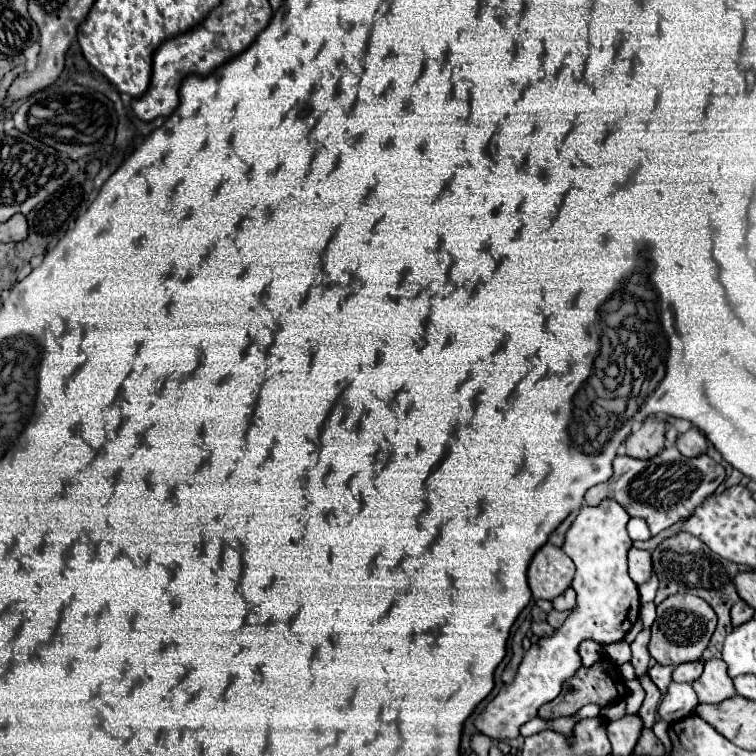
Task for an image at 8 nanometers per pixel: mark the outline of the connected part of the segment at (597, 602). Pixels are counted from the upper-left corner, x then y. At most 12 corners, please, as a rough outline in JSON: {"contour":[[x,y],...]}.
{"contour":[[582,506],[562,550],[576,606],[524,652],[474,718],[492,740],[560,694],[578,646],[624,640],[640,614],[628,576],[630,516]]}

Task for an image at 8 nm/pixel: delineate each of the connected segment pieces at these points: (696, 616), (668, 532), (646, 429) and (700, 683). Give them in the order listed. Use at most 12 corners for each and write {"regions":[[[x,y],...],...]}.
{"regions":[[[674,594],[656,608],[648,652],[694,662],[716,630],[708,602]],[[686,520],[670,528],[647,541],[633,541],[633,546],[652,553],[665,538],[674,535]],[[644,420],[626,438],[626,454],[652,458],[664,448],[666,422]],[[720,658],[704,662],[692,688],[700,702],[722,702],[736,694]]]}

